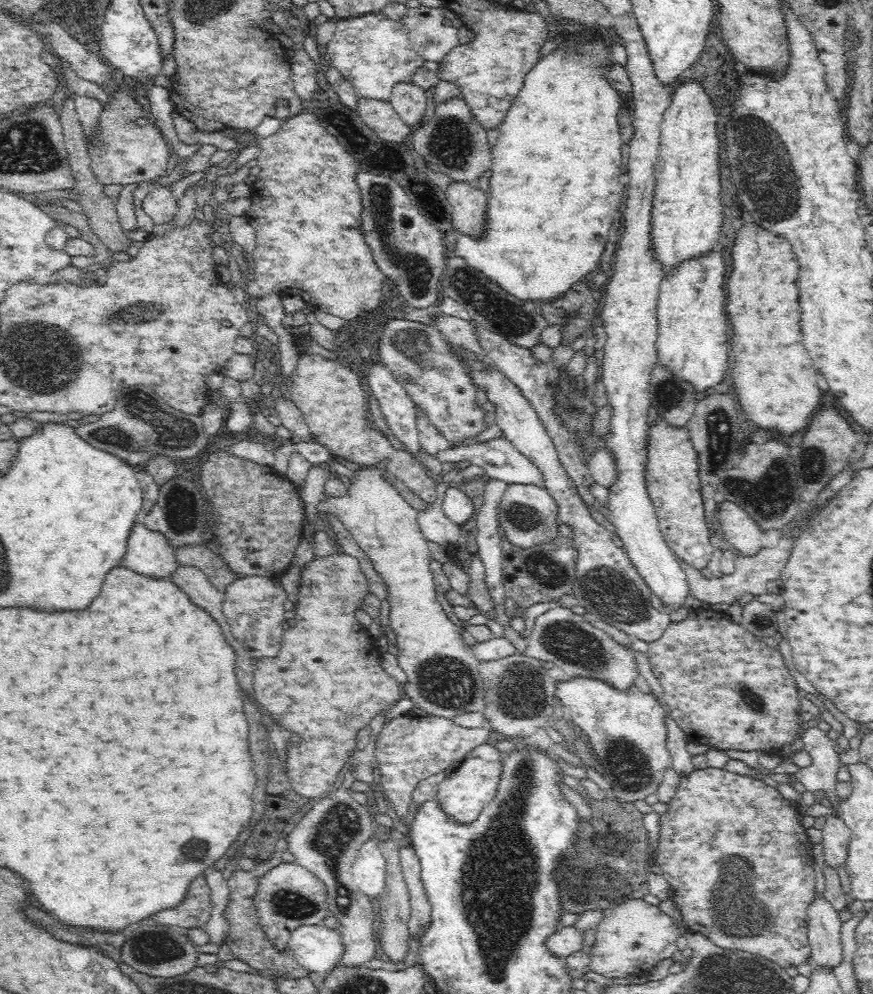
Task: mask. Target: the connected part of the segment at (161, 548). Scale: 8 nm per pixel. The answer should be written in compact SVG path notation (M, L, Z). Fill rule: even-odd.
M136 524L128 536L121 566L150 579L169 579L178 568L174 548L157 532Z

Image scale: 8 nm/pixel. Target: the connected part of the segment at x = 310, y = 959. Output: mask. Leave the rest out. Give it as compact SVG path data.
M318 924L292 930L287 949L311 973L324 974L341 961L343 946L338 931Z

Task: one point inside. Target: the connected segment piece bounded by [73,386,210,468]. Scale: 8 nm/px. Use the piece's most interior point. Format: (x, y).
(141, 426)

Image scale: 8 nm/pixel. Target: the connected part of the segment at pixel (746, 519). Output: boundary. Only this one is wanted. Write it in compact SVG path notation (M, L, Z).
M720 501L717 506L720 532L743 555L753 555L763 547L766 531L760 530L754 521L733 502Z

